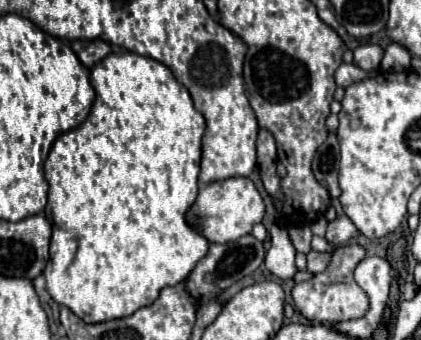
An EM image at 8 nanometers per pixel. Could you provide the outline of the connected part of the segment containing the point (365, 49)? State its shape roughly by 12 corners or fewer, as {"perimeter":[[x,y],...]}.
{"perimeter":[[379,44],[353,50],[353,64],[361,70],[377,70],[383,58]]}

